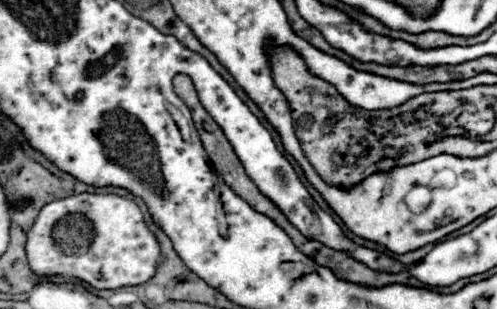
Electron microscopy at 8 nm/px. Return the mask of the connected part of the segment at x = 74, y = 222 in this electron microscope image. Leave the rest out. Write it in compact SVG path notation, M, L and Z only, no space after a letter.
M84 192L54 200L40 210L28 234L26 254L30 268L38 276L58 274L58 276L84 280L94 288L122 288L122 286L144 284L156 274L156 266L160 262L160 244L158 238L152 234L152 230L146 226L144 216L134 200L118 194Z

